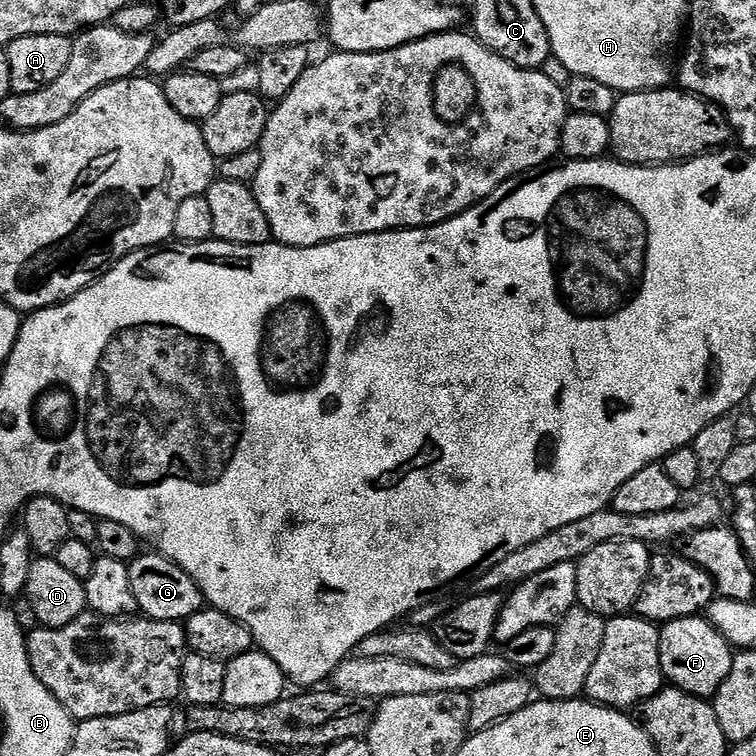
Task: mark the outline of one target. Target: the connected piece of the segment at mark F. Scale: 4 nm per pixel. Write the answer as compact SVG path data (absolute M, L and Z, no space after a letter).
M703 615L678 618L660 628L660 665L665 681L691 696L715 697L732 669L734 648Z

